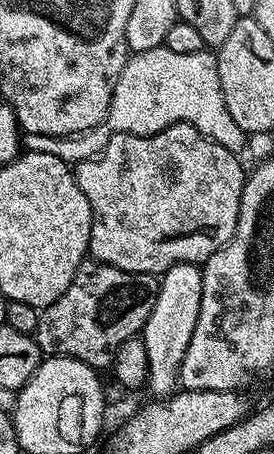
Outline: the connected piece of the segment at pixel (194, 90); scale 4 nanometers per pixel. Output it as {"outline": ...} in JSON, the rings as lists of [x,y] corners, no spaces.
{"outline":[[[159,48],[133,53],[122,68],[122,76],[118,76],[112,103],[102,125],[71,138],[24,134],[22,146],[25,151],[50,152],[50,156],[58,156],[58,160],[75,164],[90,160],[112,139],[113,134],[156,134],[179,122],[194,127],[235,154],[241,153],[240,150],[248,141],[247,134],[227,111],[213,51],[183,54]]]}

